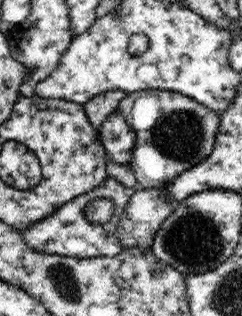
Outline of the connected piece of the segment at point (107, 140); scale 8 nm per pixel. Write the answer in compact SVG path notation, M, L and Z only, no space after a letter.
M118 109L101 125L100 140L107 152L107 159L117 164L129 164L135 147L135 133Z

